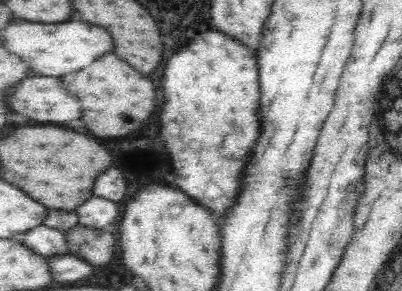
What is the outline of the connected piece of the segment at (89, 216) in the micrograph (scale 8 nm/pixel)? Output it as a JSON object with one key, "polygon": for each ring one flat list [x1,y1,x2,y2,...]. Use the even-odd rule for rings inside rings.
{"polygon":[[89,197,74,210,78,224,92,229,109,230,119,218,117,205,101,197]]}

